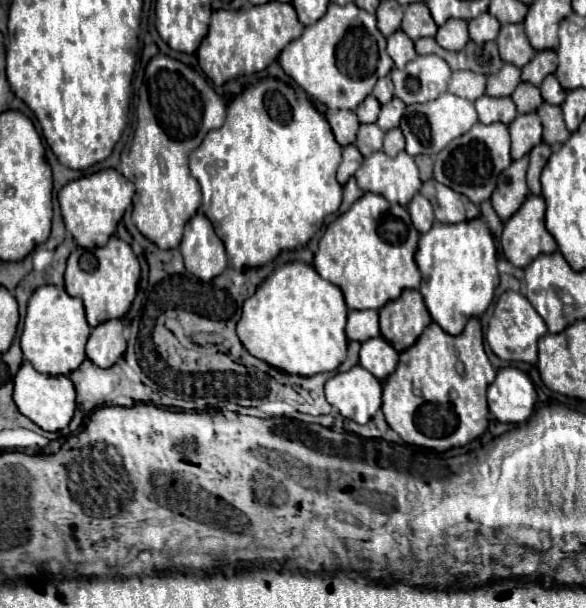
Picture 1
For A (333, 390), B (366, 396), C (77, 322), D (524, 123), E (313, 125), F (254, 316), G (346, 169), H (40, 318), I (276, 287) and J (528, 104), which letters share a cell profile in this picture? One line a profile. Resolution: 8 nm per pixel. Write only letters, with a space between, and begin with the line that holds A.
A B
C H
D
E
F I
G
J

